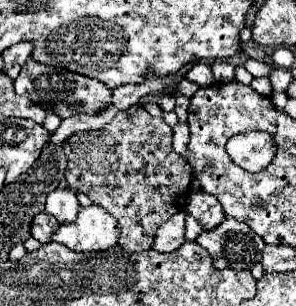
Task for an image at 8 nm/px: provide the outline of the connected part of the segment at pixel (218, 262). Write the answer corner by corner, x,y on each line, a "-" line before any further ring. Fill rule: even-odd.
226,217
214,231
202,231
196,241
210,253
216,269
226,269
226,267
234,271
252,269
256,263
260,263
260,255
264,249
264,241
260,235
256,235
250,227
246,227
246,223
240,223
230,217

